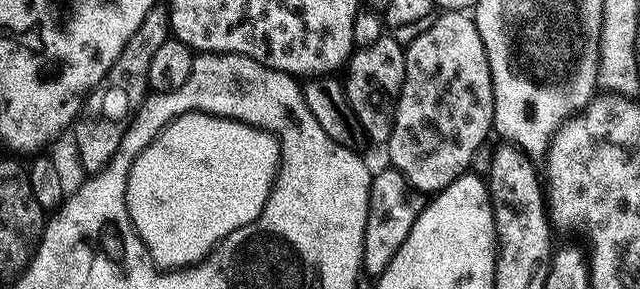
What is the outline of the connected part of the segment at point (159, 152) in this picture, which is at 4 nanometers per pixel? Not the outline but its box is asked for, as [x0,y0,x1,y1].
[125,112,282,269]

